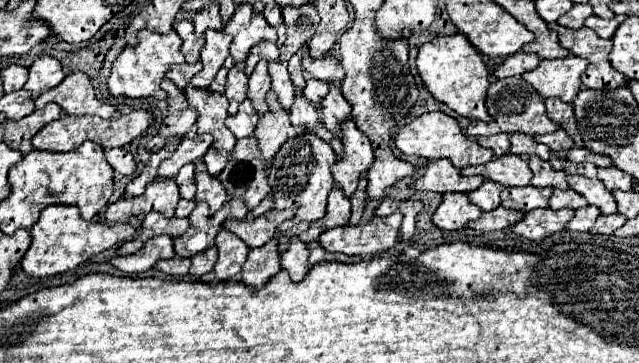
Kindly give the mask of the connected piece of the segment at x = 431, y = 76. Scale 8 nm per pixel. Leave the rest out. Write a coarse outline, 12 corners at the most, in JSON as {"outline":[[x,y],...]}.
{"outline":[[463,34],[419,46],[429,94],[489,120],[489,72]]}

